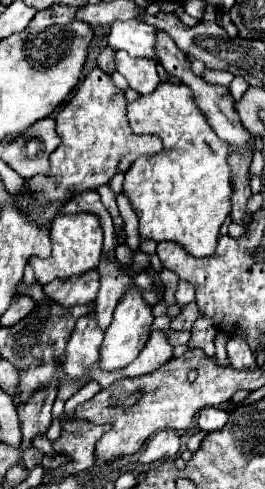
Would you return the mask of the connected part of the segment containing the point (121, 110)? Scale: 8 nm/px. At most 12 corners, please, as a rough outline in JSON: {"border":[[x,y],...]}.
{"border":[[98,66],[56,116],[48,178],[16,196],[46,224],[94,190],[156,134],[128,126],[126,96]]}

